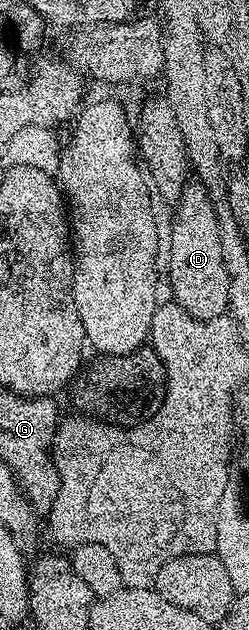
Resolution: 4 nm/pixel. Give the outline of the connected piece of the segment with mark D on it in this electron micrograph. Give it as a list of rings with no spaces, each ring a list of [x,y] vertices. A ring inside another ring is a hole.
[[[197,180],[188,181],[178,202],[173,206],[172,243],[170,245],[169,272],[166,277],[171,281],[170,297],[197,320],[222,318],[228,313],[229,272],[225,272],[225,259],[221,257],[221,232],[215,215],[215,203],[207,194],[207,189]]]

